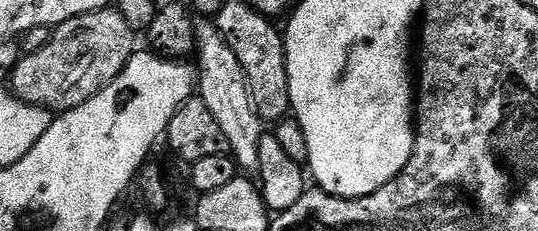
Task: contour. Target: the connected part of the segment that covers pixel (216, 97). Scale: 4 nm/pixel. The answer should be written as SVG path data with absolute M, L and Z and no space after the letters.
M202 19L196 25L196 89L202 102L212 111L220 131L224 131L229 156L238 164L239 170L257 170L260 163L260 139L264 135L264 122L254 111L250 102L250 88L246 86L244 67L236 59L236 51L228 47L217 24Z

